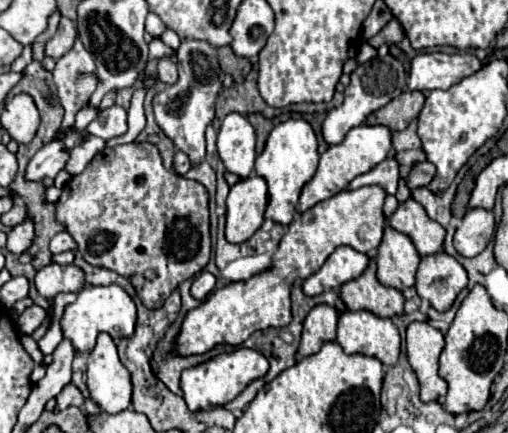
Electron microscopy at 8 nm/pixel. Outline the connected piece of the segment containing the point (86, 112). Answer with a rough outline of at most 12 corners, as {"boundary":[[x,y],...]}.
{"boundary":[[86,102],[78,114],[74,126],[86,130],[86,126],[100,114],[98,106]]}

